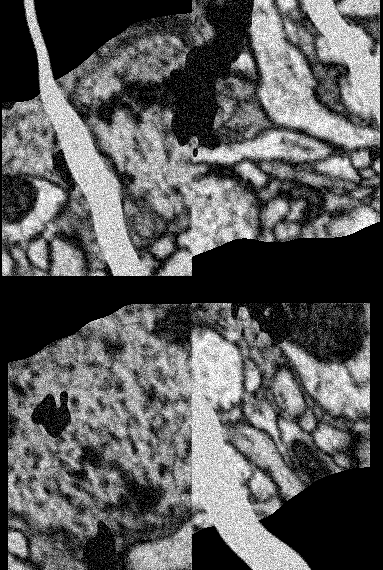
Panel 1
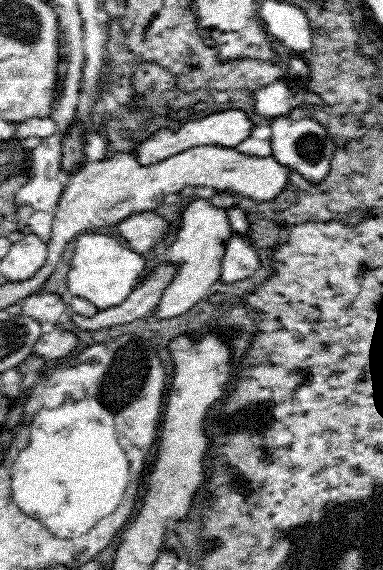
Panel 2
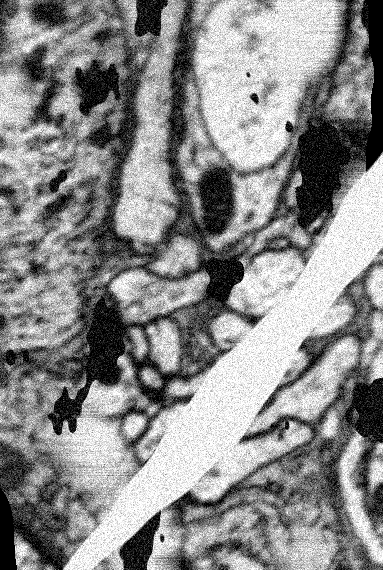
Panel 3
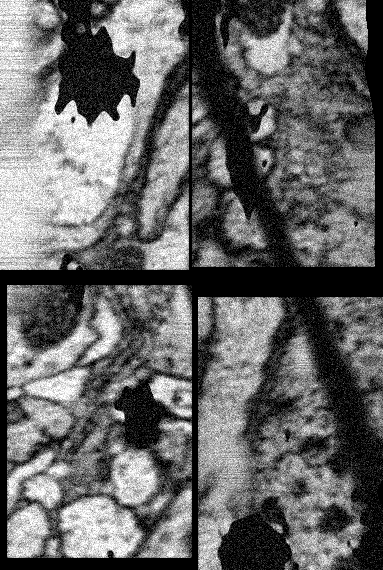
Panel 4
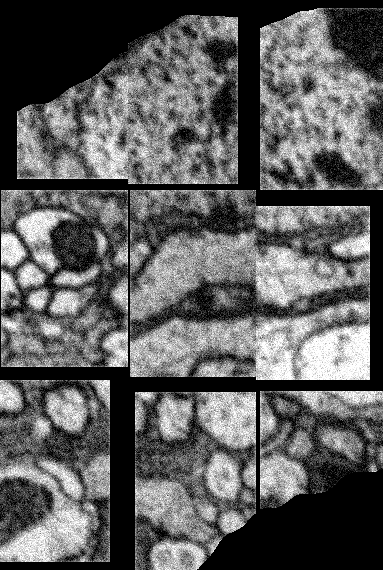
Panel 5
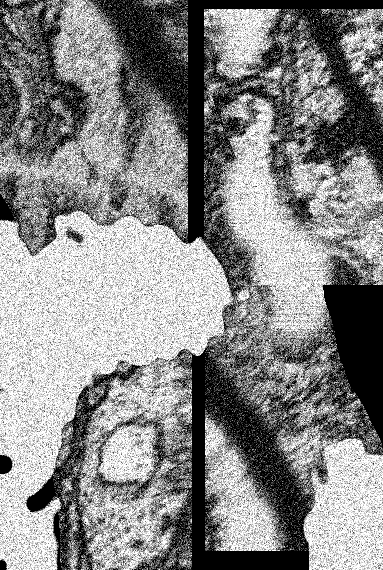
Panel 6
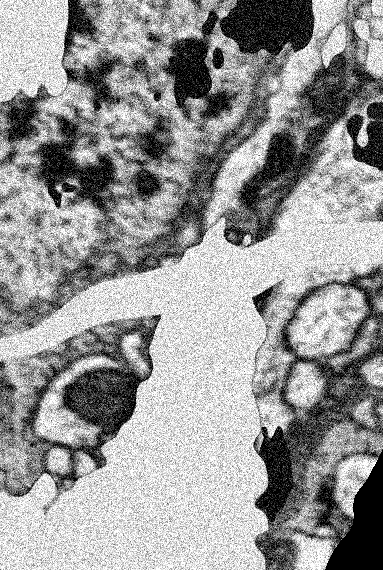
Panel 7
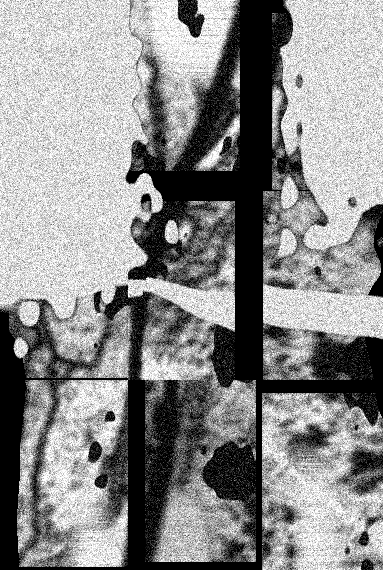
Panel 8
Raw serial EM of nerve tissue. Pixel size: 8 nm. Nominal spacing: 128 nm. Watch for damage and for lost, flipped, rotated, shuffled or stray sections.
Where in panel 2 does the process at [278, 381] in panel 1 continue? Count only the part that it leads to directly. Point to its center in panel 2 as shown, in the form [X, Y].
[59, 343]

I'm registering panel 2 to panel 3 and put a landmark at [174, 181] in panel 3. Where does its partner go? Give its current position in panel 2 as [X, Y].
[165, 369]

